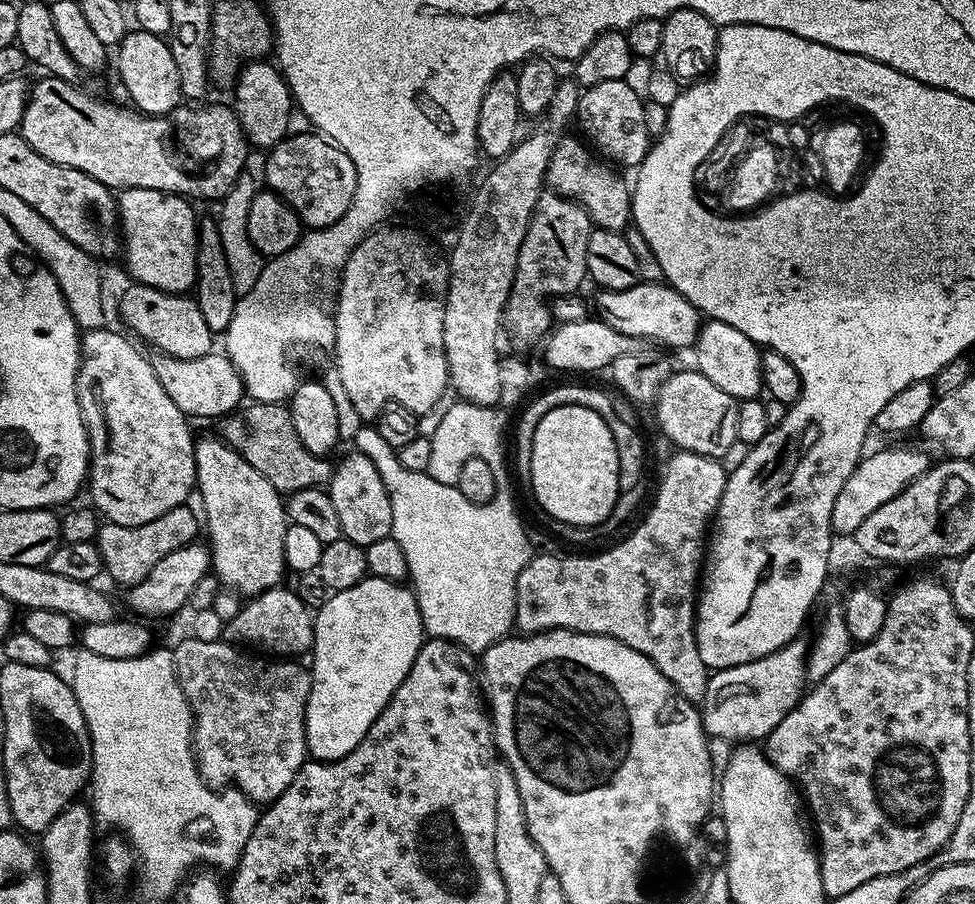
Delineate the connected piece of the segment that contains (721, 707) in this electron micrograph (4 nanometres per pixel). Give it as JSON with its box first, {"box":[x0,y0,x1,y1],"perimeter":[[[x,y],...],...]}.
{"box":[702,638,809,742],"perimeter":[[[797,638],[754,662],[713,671],[709,675],[708,689],[702,701],[704,731],[709,737],[716,739],[717,736],[720,740],[740,740],[736,742],[760,742],[770,735],[774,726],[778,726],[778,722],[782,722],[782,718],[786,718],[786,714],[794,710],[794,706],[806,691],[809,647],[809,641]]]}

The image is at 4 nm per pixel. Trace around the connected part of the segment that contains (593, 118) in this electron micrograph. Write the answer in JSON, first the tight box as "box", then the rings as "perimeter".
{"box":[575,80,650,170],"perimeter":[[[615,80],[598,82],[598,86],[583,89],[576,107],[575,119],[578,124],[580,120],[581,130],[589,136],[587,139],[594,145],[597,153],[603,154],[613,165],[625,164],[632,170],[646,158],[650,137],[646,130],[644,100],[641,93],[636,93],[630,85],[628,80]]]}

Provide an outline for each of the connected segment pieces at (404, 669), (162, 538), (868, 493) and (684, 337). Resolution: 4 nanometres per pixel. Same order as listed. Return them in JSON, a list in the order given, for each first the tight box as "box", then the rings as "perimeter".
[{"box":[304,574,426,762],"perimeter":[[[368,574],[354,586],[341,592],[332,592],[329,597],[314,612],[310,649],[312,685],[304,715],[308,756],[321,762],[340,760],[350,754],[350,750],[354,750],[354,746],[358,746],[362,738],[366,738],[366,730],[374,726],[374,718],[382,714],[386,702],[390,702],[402,678],[406,678],[426,639],[416,594],[403,583]]]},{"box":[95,506,202,586],"perimeter":[[[181,506],[174,510],[166,510],[154,522],[146,522],[142,526],[118,526],[117,524],[101,523],[96,533],[95,546],[100,551],[100,562],[105,573],[109,572],[118,583],[131,586],[142,582],[166,554],[178,550],[182,546],[193,543],[197,539],[196,531],[202,528],[202,520],[188,509]]]},{"box":[830,448,930,537],"perimeter":[[[884,448],[873,456],[865,455],[857,464],[854,474],[846,478],[846,486],[834,498],[834,510],[830,514],[833,533],[837,537],[855,537],[858,526],[878,510],[878,506],[886,506],[890,498],[894,498],[908,484],[912,484],[930,466],[930,459],[920,448]]]},{"box":[594,282,702,348],"perimeter":[[[667,282],[639,283],[626,290],[600,290],[595,293],[594,312],[599,319],[614,330],[627,336],[638,338],[641,342],[653,340],[668,348],[688,348],[695,345],[700,333],[702,313],[692,305],[678,289]]]}]

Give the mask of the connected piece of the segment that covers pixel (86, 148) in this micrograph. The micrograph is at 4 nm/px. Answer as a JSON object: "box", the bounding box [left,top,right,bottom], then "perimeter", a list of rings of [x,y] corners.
{"box":[18,75,250,201],"perimeter":[[[45,75],[43,79],[31,85],[28,105],[18,132],[31,148],[38,150],[38,154],[50,162],[82,170],[82,174],[90,174],[90,178],[113,190],[145,188],[170,192],[193,201],[219,201],[231,190],[241,172],[245,171],[247,164],[244,163],[248,160],[250,143],[239,118],[227,103],[181,106],[161,116],[145,116],[131,107],[128,109],[119,108],[116,104],[103,104],[79,92],[75,83],[59,80],[57,76]]]}

